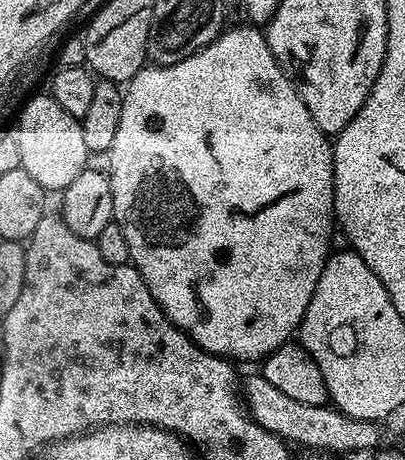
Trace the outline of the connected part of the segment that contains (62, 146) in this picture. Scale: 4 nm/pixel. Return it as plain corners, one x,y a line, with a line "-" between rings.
34,93
21,106
19,110
19,137
21,137
21,146
23,148
23,166
27,172
31,172
31,176
35,176
35,180
39,180
39,184
46,192
63,192
67,188
67,184
71,184
71,180
75,180
75,176
79,176
79,172
83,172
90,165
91,151
87,148
87,140
83,140
83,128
81,120
75,116
71,116
71,112
67,112
67,108
63,108
63,104
59,104
48,93

